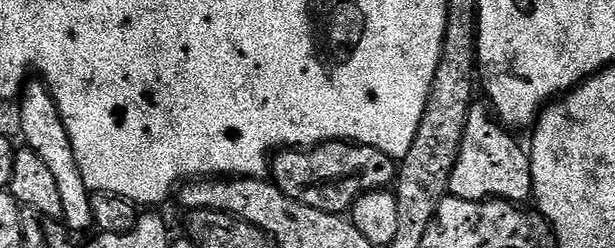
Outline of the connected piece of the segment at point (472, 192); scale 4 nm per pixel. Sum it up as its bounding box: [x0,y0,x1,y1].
[448,103,532,203]

